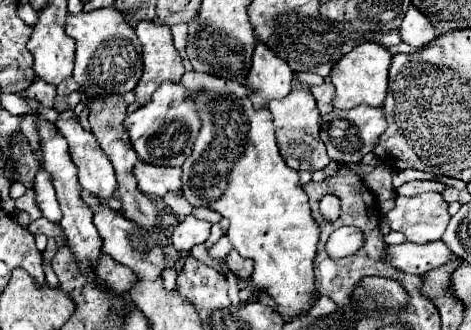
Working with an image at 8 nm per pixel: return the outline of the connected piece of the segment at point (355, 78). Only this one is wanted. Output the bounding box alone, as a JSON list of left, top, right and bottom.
[331,41,393,111]

